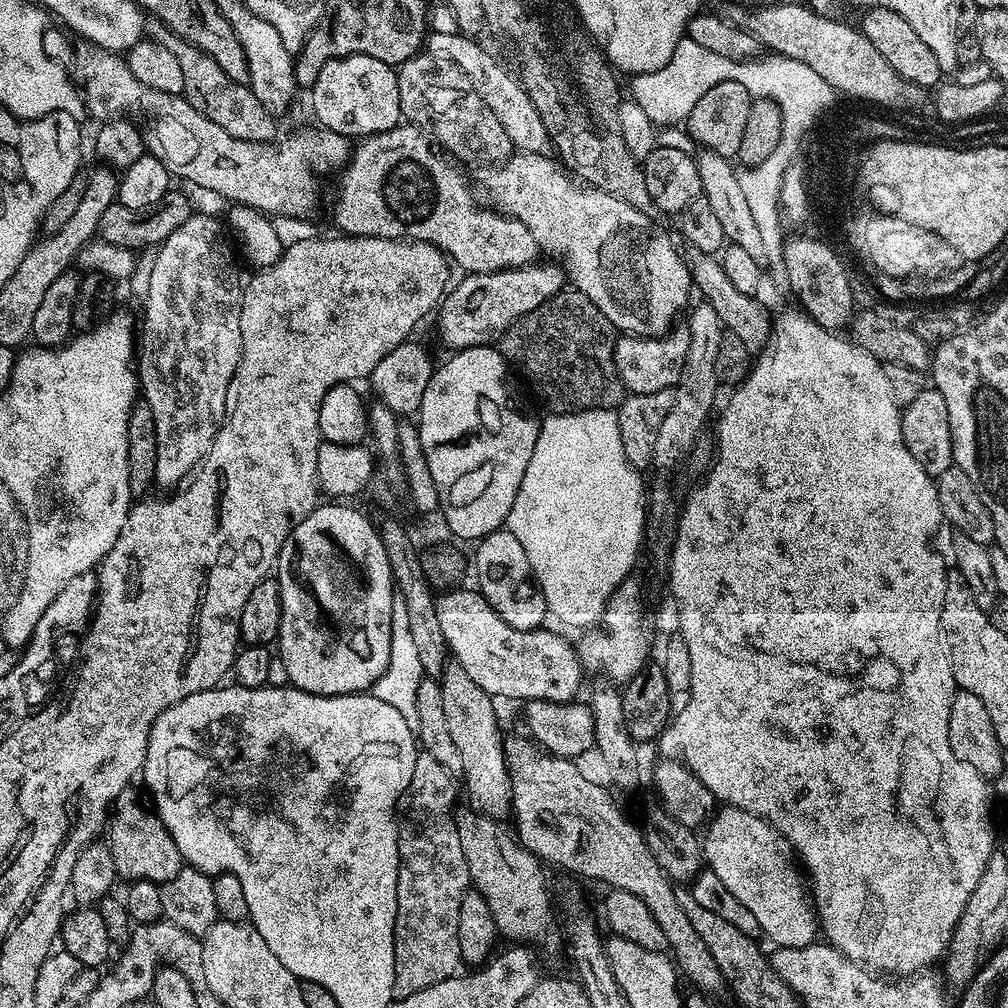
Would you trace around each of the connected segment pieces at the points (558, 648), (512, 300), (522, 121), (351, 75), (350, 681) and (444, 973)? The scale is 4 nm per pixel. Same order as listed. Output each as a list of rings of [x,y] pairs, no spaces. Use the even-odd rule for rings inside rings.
[[[478,590],[439,593],[436,613],[451,657],[488,696],[505,696],[519,702],[542,699],[566,703],[577,699],[576,691],[586,679],[586,673],[580,666],[580,655],[573,641],[556,632],[547,632],[544,626],[532,632],[514,630]]]
[[[544,262],[523,264],[507,272],[465,275],[464,281],[456,289],[453,287],[438,305],[440,336],[449,344],[449,349],[491,345],[499,341],[501,334],[515,320],[522,318],[522,314],[546,302],[550,298],[548,292],[536,292],[536,284],[540,284],[540,272],[544,272]]]
[[[429,31],[426,36],[426,48],[429,52],[443,53],[448,56],[472,80],[474,90],[489,104],[490,109],[494,110],[494,114],[505,126],[507,134],[512,139],[513,149],[541,154],[549,151],[550,133],[539,110],[524,91],[523,83],[517,77],[515,80],[494,57],[487,56],[476,42],[469,43],[463,35],[457,33],[442,34]]]
[[[340,56],[329,60],[310,87],[319,127],[342,137],[367,138],[401,123],[397,73],[390,65],[368,56]]]
[[[328,503],[332,504],[313,508],[292,531],[274,565],[281,600],[278,659],[286,666],[289,685],[311,696],[351,696],[367,693],[388,668],[394,583],[392,573],[386,570],[377,525],[362,513],[343,508],[343,503]]]
[[[421,751],[414,762],[414,774],[398,812],[400,869],[392,987],[393,997],[398,1000],[410,998],[410,994],[418,994],[418,990],[426,990],[426,986],[434,986],[434,982],[455,976],[462,968],[458,946],[458,910],[462,907],[462,898],[470,890],[470,881],[466,858],[462,854],[462,842],[458,842],[456,829],[456,784],[457,781],[448,773],[446,766],[438,762],[438,758]]]

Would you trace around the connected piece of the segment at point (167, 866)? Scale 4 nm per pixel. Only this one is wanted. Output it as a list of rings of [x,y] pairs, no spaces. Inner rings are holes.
[[[129,786],[122,790],[122,794],[118,794],[115,804],[110,809],[106,843],[114,858],[117,877],[121,881],[149,880],[156,885],[161,885],[180,872],[182,867],[180,851],[178,846],[174,846],[174,838],[170,838],[159,816],[146,803],[141,789],[137,788]]]

